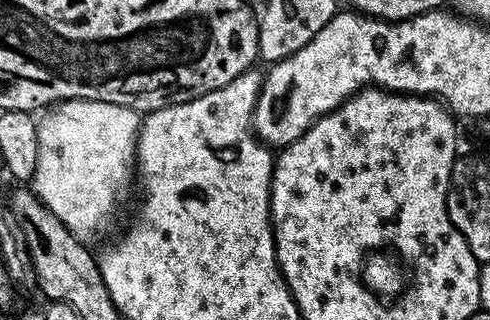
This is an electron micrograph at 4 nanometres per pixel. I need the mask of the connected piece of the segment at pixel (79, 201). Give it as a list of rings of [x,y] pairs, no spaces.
[[[67,99],[43,115],[46,116],[37,120],[40,157],[32,180],[32,190],[45,207],[52,209],[52,213],[64,221],[74,236],[83,241],[91,241],[101,231],[109,229],[110,222],[114,219],[113,211],[125,197],[126,190],[130,187],[130,178],[135,178],[139,112],[104,101]]]

